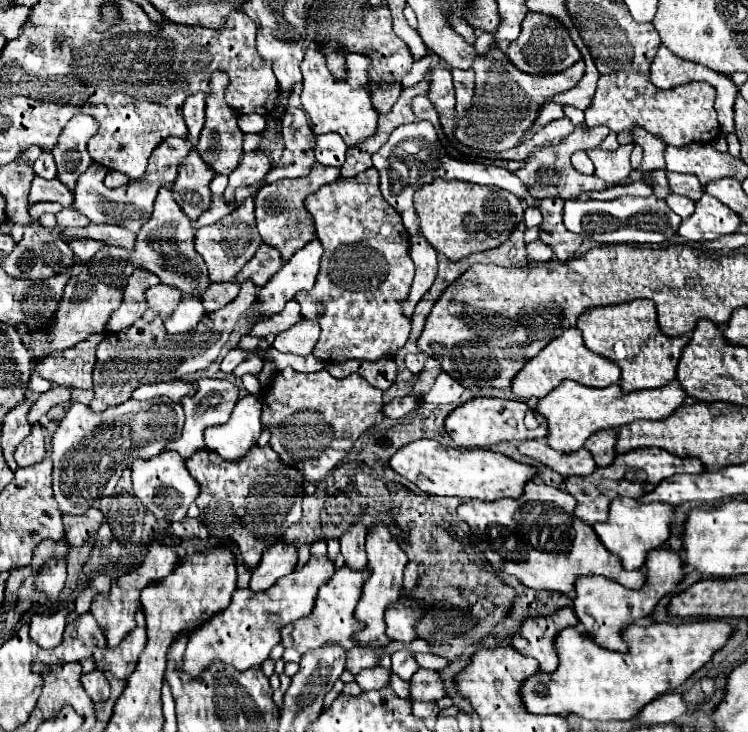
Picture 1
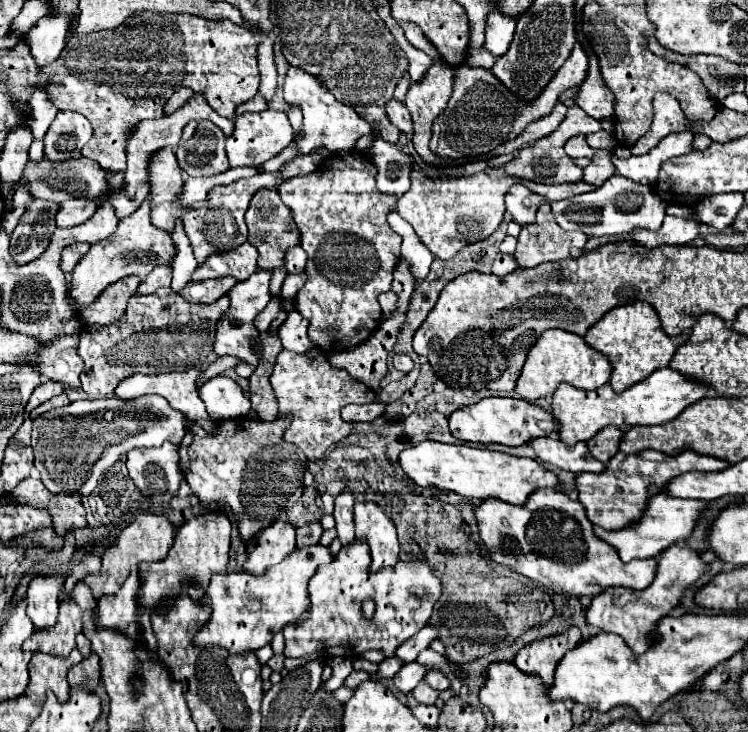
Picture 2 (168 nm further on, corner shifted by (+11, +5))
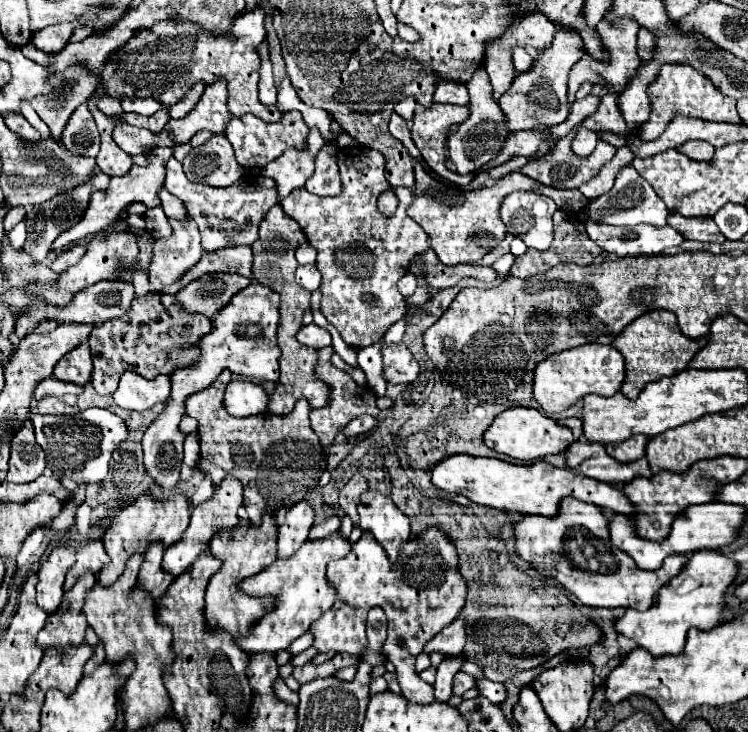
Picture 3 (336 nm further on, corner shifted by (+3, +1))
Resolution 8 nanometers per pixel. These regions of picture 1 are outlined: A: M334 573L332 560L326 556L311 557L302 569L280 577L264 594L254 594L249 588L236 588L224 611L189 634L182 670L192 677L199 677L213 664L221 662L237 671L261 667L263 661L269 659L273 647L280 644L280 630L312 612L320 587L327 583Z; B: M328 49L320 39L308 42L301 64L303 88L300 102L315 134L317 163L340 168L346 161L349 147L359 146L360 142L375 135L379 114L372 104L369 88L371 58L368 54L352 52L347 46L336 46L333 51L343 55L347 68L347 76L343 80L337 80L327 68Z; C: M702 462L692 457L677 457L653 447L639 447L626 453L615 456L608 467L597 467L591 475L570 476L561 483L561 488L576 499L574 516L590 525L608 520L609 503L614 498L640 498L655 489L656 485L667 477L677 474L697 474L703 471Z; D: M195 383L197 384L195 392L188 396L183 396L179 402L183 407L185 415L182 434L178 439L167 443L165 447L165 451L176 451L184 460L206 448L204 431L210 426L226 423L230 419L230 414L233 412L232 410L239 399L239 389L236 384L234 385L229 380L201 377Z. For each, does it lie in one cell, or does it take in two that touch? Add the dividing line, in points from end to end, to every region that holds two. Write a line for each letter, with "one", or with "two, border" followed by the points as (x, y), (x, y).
A: one
B: two, border (315, 135), (322, 132), (336, 132), (348, 148)
C: one
D: one

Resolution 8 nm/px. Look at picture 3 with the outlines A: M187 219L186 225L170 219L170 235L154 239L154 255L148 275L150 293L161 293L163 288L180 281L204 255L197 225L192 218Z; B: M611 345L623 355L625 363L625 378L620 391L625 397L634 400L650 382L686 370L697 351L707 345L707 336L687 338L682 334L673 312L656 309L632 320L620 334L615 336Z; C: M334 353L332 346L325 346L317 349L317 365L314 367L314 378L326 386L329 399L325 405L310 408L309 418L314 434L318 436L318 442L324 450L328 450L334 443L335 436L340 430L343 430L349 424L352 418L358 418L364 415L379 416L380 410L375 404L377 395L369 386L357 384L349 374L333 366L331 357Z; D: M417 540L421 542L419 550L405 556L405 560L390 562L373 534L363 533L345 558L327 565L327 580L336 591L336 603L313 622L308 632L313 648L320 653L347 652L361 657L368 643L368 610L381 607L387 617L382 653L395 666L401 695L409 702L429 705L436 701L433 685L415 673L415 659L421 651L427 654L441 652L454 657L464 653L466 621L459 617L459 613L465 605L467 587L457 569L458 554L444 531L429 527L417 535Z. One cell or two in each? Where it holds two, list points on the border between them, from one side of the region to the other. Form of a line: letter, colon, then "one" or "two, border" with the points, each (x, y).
A: one
B: one
C: one
D: two, border (458, 617), (433, 635), (424, 644), (422, 651)

